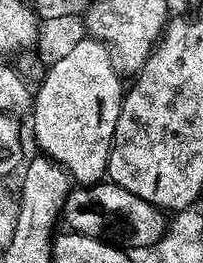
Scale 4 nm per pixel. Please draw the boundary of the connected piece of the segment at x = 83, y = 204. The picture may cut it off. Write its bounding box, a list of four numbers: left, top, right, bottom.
[62,181,168,247]

